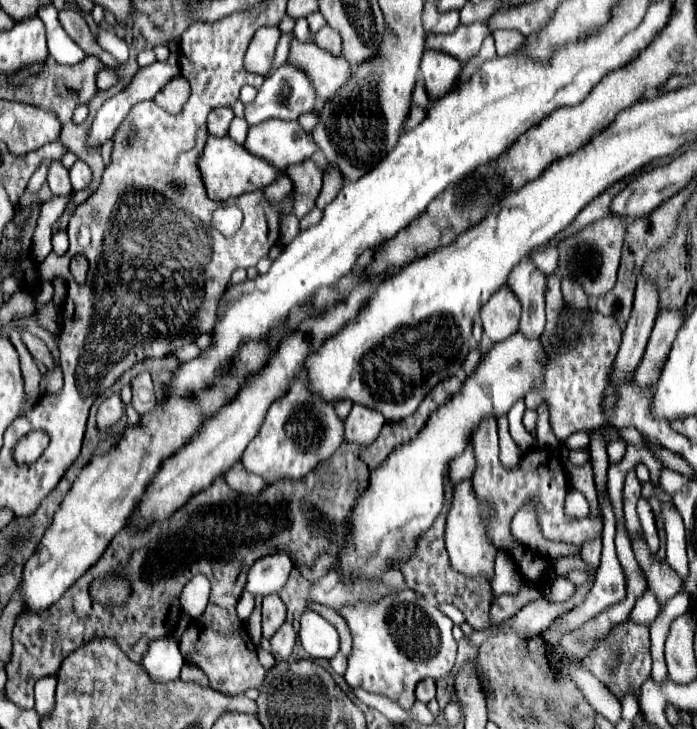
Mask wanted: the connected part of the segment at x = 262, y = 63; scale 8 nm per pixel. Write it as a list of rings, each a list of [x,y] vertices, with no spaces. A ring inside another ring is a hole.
[[[276,26],[256,30],[244,58],[244,66],[248,68],[248,72],[264,76],[270,70],[278,38],[280,38],[280,32],[276,32]]]

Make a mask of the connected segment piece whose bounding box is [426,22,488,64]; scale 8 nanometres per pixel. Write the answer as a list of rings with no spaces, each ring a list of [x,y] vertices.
[[[476,22],[470,26],[460,24],[452,34],[428,36],[426,46],[436,50],[436,52],[444,52],[444,54],[456,58],[458,62],[466,64],[478,56],[480,44],[482,44],[486,34],[488,34],[486,22]]]

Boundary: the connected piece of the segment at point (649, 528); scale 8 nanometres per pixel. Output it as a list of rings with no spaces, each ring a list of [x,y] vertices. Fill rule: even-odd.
[[[640,498],[637,504],[637,515],[641,527],[644,528],[644,536],[648,542],[648,548],[652,554],[656,554],[660,548],[660,539],[656,527],[656,518],[645,498]]]

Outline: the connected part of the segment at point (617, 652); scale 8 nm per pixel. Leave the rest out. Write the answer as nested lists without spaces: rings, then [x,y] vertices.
[[[630,618],[620,622],[608,640],[600,642],[600,646],[582,660],[582,666],[592,672],[616,698],[624,698],[628,692],[640,698],[640,688],[650,676],[652,658],[650,658],[650,626],[636,624]]]

